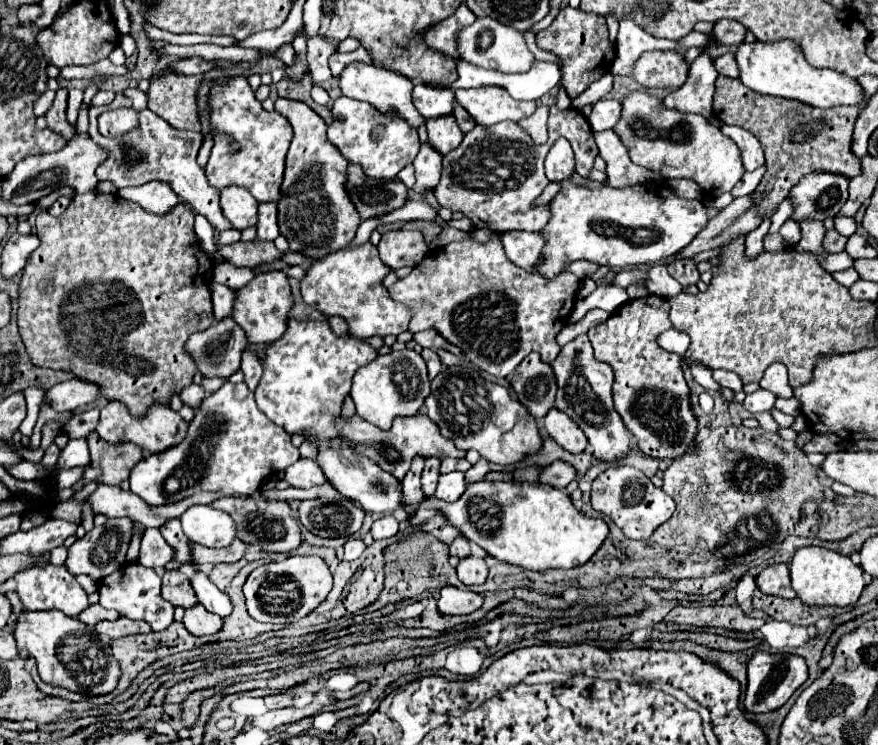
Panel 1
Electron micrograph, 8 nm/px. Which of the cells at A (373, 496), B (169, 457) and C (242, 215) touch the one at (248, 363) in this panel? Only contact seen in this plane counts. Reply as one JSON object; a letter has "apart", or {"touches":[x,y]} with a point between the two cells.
{"A":{"touches":[261,375]},"B":{"touches":[248,387]},"C":"apart"}

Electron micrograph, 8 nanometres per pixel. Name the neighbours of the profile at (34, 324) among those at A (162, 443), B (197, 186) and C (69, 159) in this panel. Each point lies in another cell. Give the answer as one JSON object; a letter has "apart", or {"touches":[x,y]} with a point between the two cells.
{"A":{"touches":[131,414]},"B":{"touches":[188,206]},"C":{"touches":[86,191]}}

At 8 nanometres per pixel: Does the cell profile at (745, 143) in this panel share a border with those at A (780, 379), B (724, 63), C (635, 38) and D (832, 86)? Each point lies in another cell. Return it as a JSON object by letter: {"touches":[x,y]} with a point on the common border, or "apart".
{"A":"apart","B":"apart","C":"apart","D":"apart"}

